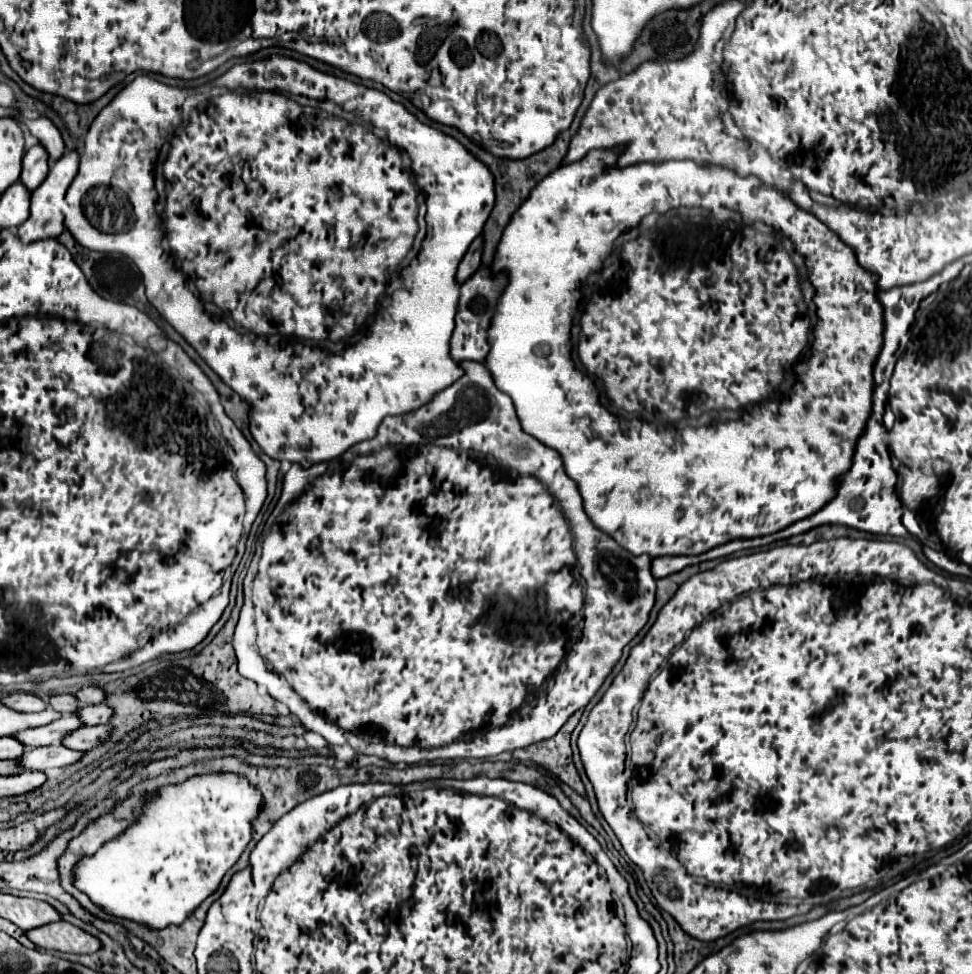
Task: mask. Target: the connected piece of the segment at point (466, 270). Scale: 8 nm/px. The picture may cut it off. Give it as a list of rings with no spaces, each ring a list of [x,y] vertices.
[[[477,237],[477,239],[469,245],[463,261],[459,263],[459,269],[457,269],[457,281],[459,281],[459,283],[463,283],[463,281],[469,277],[469,273],[477,271],[477,267],[481,265],[481,253],[483,253],[483,237]]]

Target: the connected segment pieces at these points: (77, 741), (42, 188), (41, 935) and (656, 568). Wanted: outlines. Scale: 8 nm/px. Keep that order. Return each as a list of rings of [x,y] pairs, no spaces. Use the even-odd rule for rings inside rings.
[[[97,725],[97,727],[81,727],[77,731],[73,731],[71,735],[67,735],[63,739],[65,747],[71,747],[71,749],[79,749],[79,751],[89,751],[89,749],[95,749],[99,747],[103,741],[109,739],[111,735],[111,725]]]
[[[67,151],[61,161],[53,163],[49,169],[47,179],[33,191],[31,197],[31,217],[17,229],[17,235],[23,241],[37,241],[37,239],[45,239],[45,237],[59,237],[63,231],[63,213],[61,213],[61,205],[63,205],[63,197],[65,191],[69,187],[69,181],[73,181],[73,177],[77,175],[79,169],[79,153],[77,151]]]
[[[57,921],[39,929],[31,929],[27,931],[27,937],[39,949],[49,949],[49,951],[95,953],[97,949],[101,949],[101,941],[97,937],[67,921]]]
[[[701,553],[701,555],[681,555],[681,557],[655,557],[651,561],[651,573],[655,579],[661,579],[661,577],[667,577],[667,575],[673,575],[689,565],[695,565],[695,563],[701,563],[701,561],[707,561],[707,559],[713,559],[711,557],[713,553]]]

